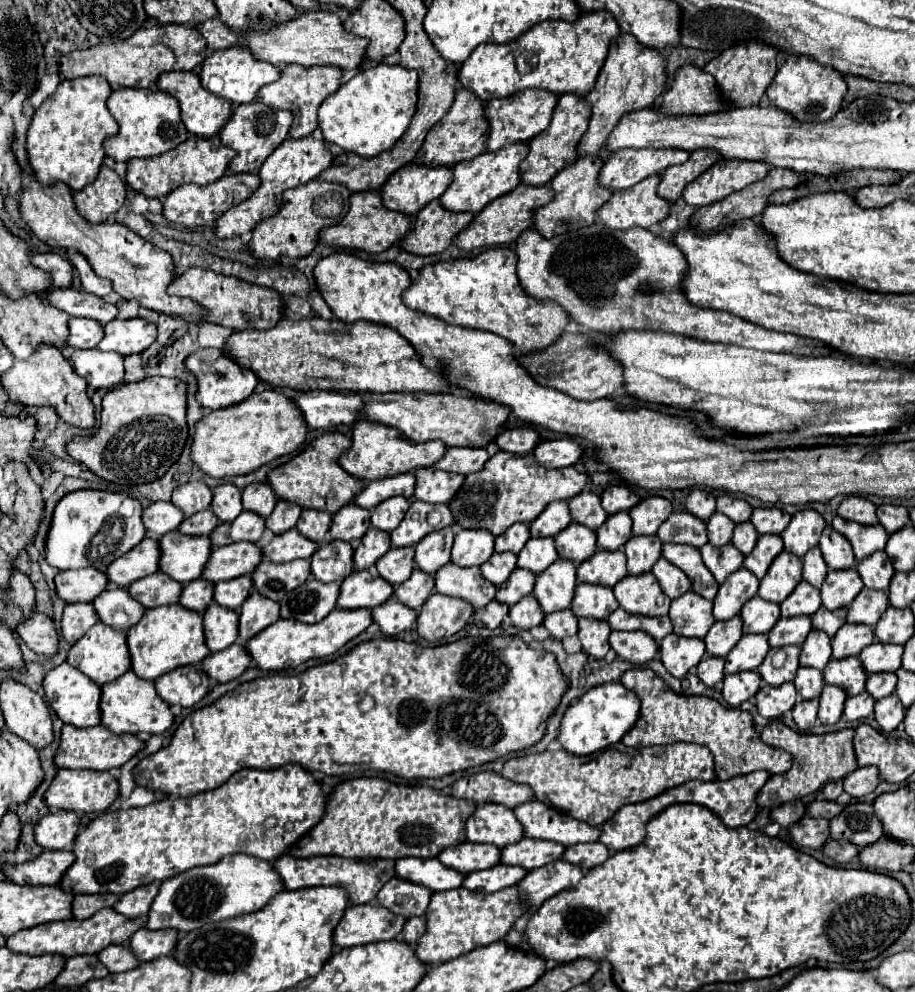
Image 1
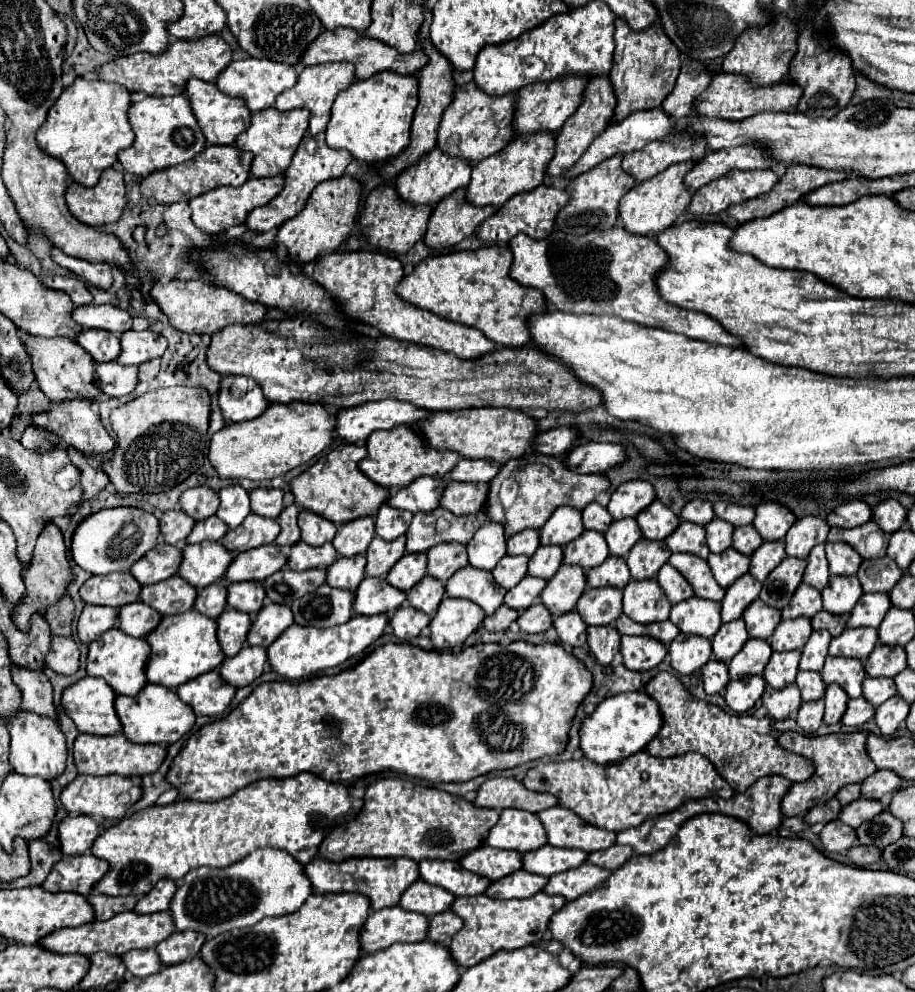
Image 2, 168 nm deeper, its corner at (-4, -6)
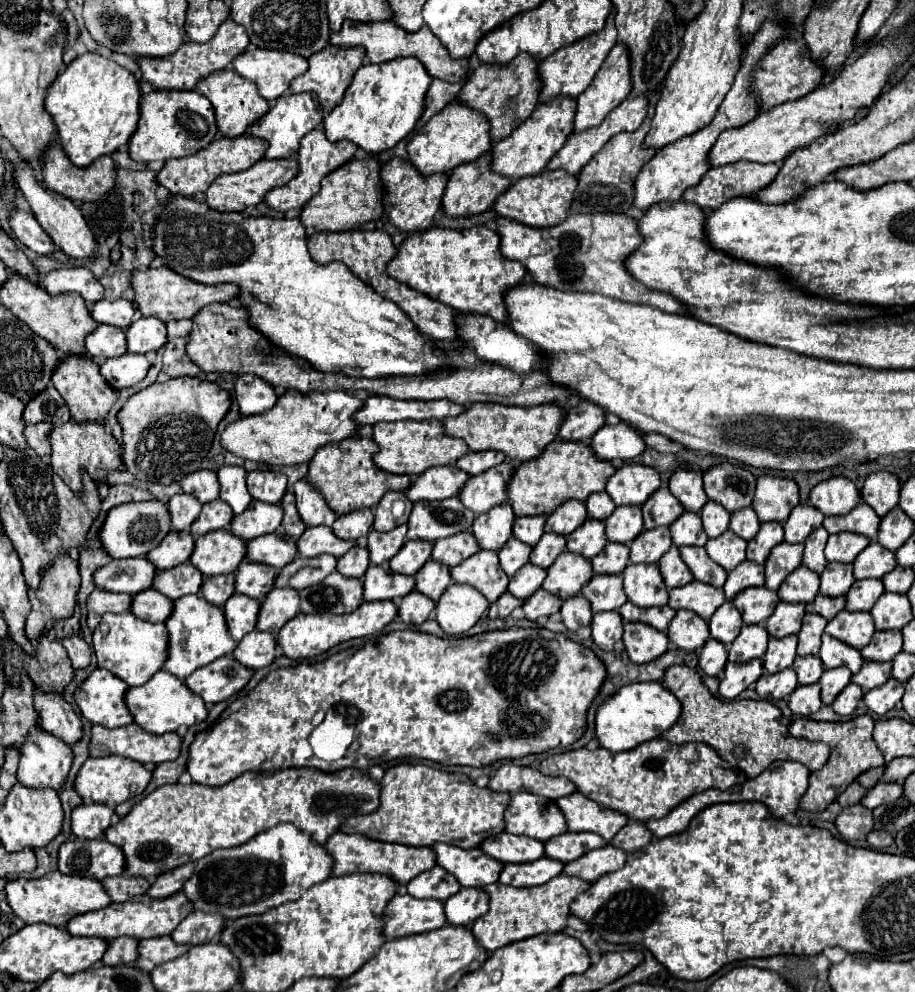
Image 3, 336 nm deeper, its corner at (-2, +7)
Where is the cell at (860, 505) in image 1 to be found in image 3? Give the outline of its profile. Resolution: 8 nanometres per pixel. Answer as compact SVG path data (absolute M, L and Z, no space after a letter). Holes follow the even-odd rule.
M842 476L824 480L810 490L810 504L824 516L842 516L850 512L858 502L860 494L854 482Z

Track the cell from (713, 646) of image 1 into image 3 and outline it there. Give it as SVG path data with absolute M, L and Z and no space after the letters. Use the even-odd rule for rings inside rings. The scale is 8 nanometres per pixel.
M732 602L722 604L710 618L710 636L714 640L720 640L722 644L730 644L742 630L744 622L740 612L734 608Z

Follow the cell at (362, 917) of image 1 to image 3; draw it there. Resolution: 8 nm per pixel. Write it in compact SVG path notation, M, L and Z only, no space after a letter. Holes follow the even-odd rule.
M396 894L384 912L386 940L438 930L446 924L442 900L418 900L408 894Z

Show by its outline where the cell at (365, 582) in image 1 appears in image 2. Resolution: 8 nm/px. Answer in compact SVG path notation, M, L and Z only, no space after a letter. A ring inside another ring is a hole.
M364 579L354 591L354 611L358 615L378 615L398 609L406 601L406 593L394 589L384 579Z

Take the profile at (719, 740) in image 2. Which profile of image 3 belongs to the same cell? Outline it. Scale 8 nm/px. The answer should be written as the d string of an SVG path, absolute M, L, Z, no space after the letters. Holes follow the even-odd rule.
M672 666L662 684L682 700L678 724L664 734L664 740L672 744L704 742L712 746L728 764L732 764L732 768L742 770L748 778L756 778L776 760L796 760L806 764L812 772L820 770L828 762L830 748L820 742L790 736L788 726L782 722L782 710L774 702L716 698L702 684L700 674L688 666Z

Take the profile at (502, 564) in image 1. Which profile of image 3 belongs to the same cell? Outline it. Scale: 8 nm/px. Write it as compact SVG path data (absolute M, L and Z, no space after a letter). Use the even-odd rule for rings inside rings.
M512 536L512 538L508 540L508 544L498 552L502 570L504 570L508 576L514 576L516 570L520 570L520 568L528 562L530 552L532 552L532 546L524 544L522 540L518 540L518 538Z

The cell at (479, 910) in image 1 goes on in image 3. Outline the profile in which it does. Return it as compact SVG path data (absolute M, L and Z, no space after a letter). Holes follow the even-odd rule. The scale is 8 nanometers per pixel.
M560 874L552 878L548 884L534 888L504 886L500 882L484 886L484 890L490 894L490 910L486 916L480 916L472 924L472 932L488 952L494 952L516 940L524 940L542 932L562 932L566 928L566 920L572 916L570 904L576 900L578 894L586 892L588 888L588 880L568 874Z

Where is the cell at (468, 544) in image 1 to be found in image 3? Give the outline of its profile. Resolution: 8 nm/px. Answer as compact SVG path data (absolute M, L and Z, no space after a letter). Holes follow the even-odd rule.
M506 502L506 504L494 506L486 514L480 514L472 524L472 532L480 548L498 552L512 536L512 524L514 524L514 512L512 512L512 506Z

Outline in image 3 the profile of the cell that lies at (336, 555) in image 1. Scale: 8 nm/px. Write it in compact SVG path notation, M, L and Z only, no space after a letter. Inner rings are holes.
M350 548L346 552L344 558L338 560L336 570L344 576L352 576L352 578L364 578L364 572L370 566L370 558L368 558L368 550L366 548Z

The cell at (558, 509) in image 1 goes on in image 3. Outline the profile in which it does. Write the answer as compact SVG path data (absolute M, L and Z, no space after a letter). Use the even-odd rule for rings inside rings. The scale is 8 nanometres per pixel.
M568 500L568 504L562 504L556 512L552 512L548 516L544 530L568 536L572 530L576 530L578 526L582 526L586 518L588 518L586 506L582 502Z

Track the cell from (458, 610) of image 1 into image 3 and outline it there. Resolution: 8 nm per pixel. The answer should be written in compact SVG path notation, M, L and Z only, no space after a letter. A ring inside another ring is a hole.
M452 584L436 604L436 620L446 634L458 636L470 630L488 606L490 602L476 588L468 584Z

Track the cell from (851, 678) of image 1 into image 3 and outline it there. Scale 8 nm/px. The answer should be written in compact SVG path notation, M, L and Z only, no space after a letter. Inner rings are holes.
M828 634L822 636L822 648L820 648L820 658L824 662L826 668L838 668L838 666L846 666L852 670L852 674L856 674L864 662L864 658L860 656L860 652Z

